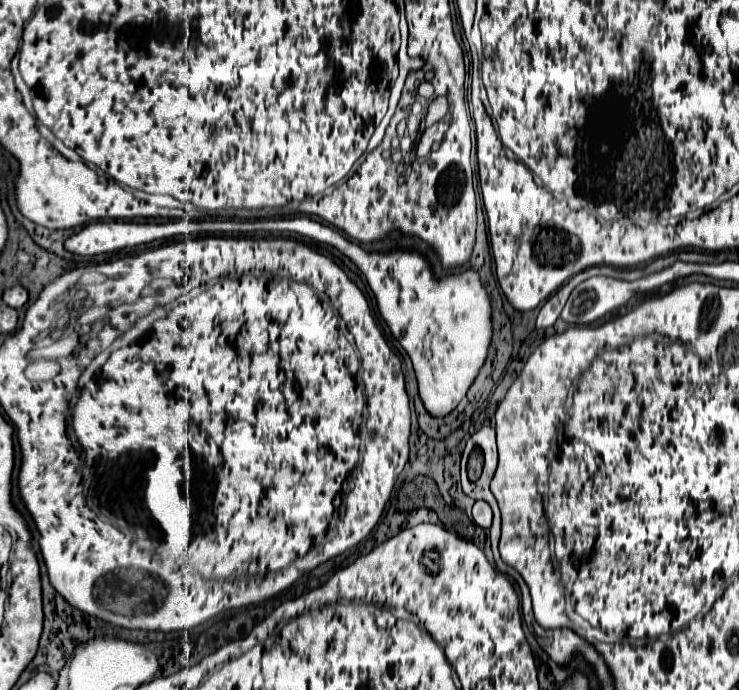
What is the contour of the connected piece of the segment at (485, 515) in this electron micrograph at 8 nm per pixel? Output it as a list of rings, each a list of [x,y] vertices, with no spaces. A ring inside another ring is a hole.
[[[483,500],[475,502],[473,506],[473,522],[481,528],[489,528],[491,526],[491,506]]]

